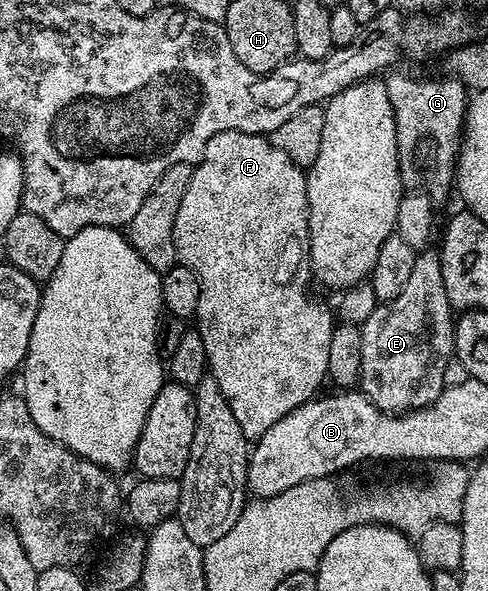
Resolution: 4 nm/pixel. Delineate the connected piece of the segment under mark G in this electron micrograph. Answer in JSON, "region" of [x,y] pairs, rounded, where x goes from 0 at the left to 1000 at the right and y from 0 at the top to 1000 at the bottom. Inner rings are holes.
{"region":[[[805,127],[787,135],[809,191],[824,311],[838,320],[869,323],[895,347],[904,347],[932,310],[957,186],[957,149],[939,134],[910,132],[852,134],[846,127]]]}

